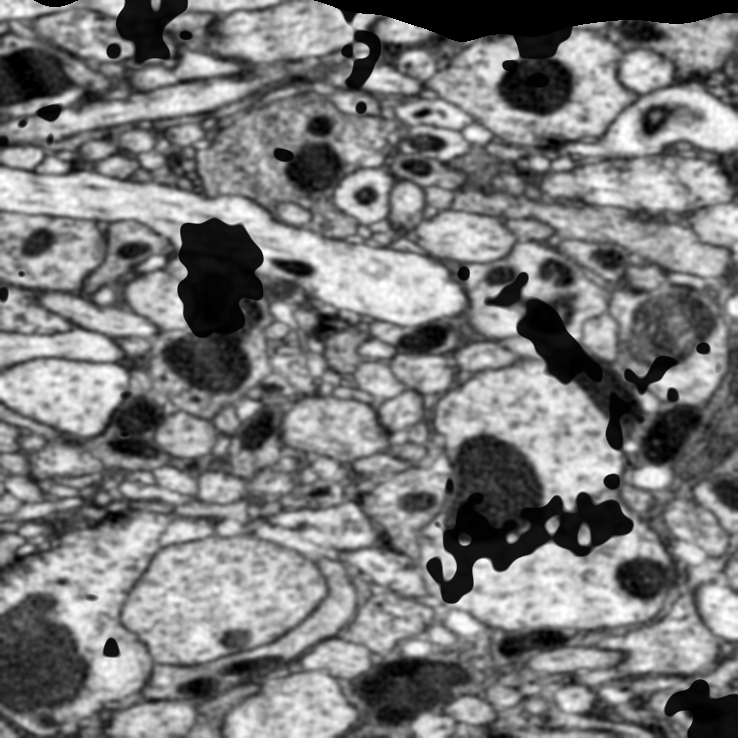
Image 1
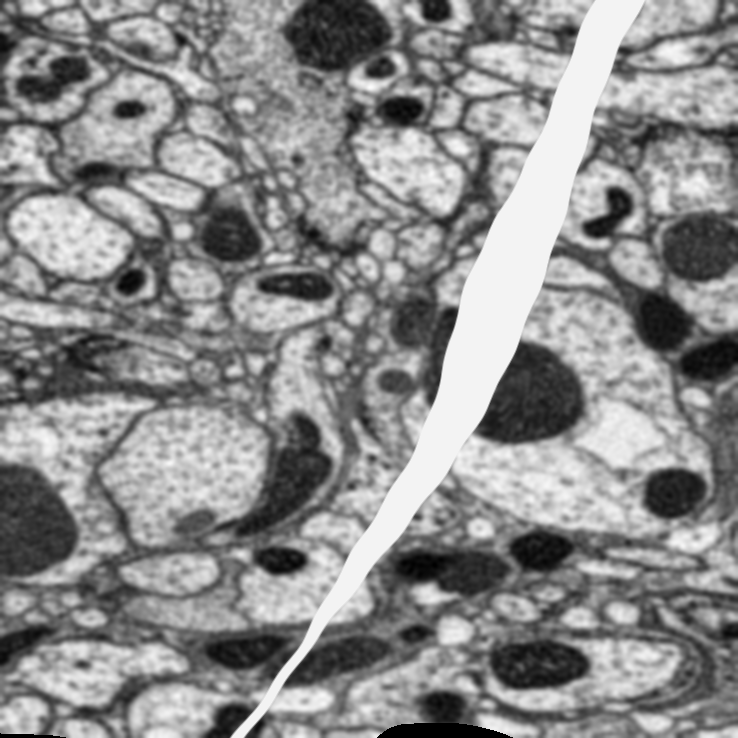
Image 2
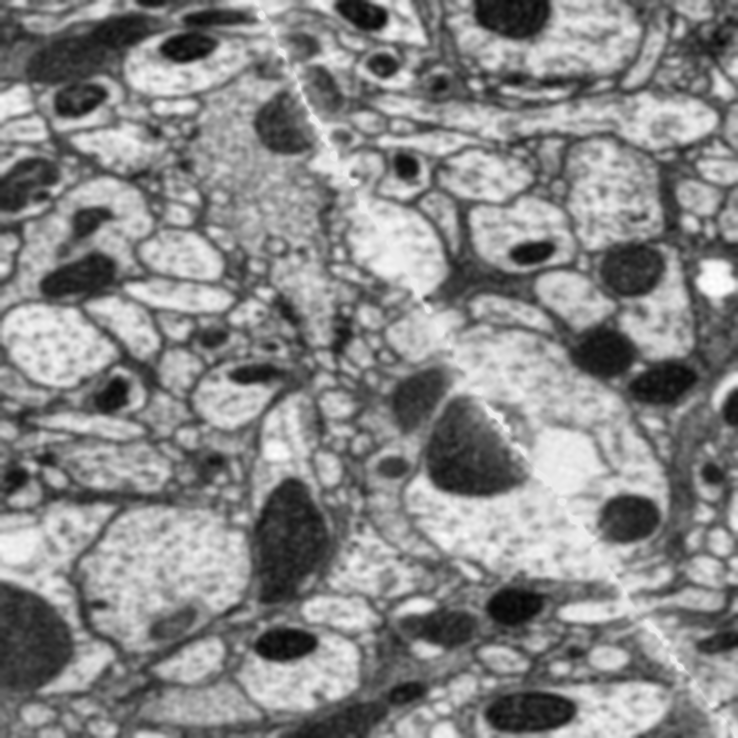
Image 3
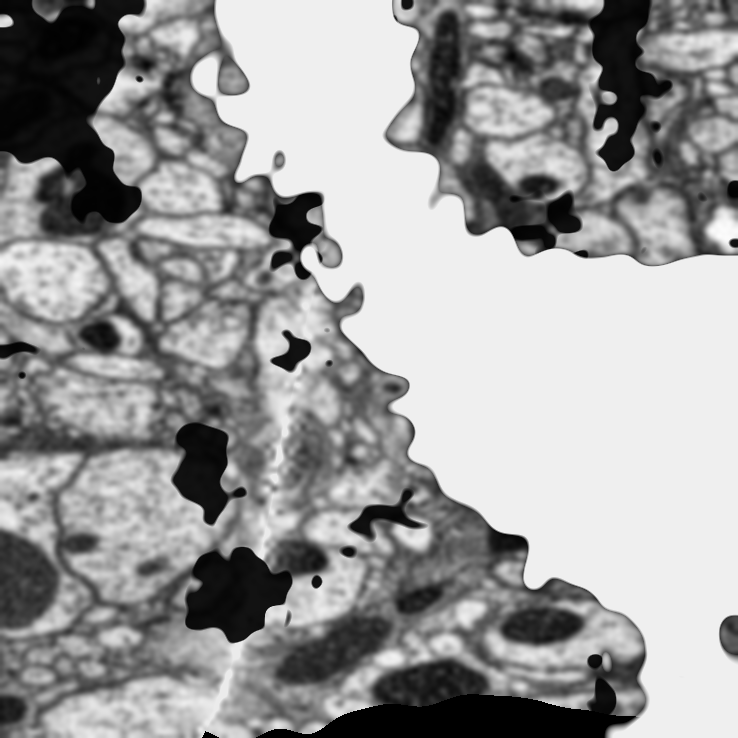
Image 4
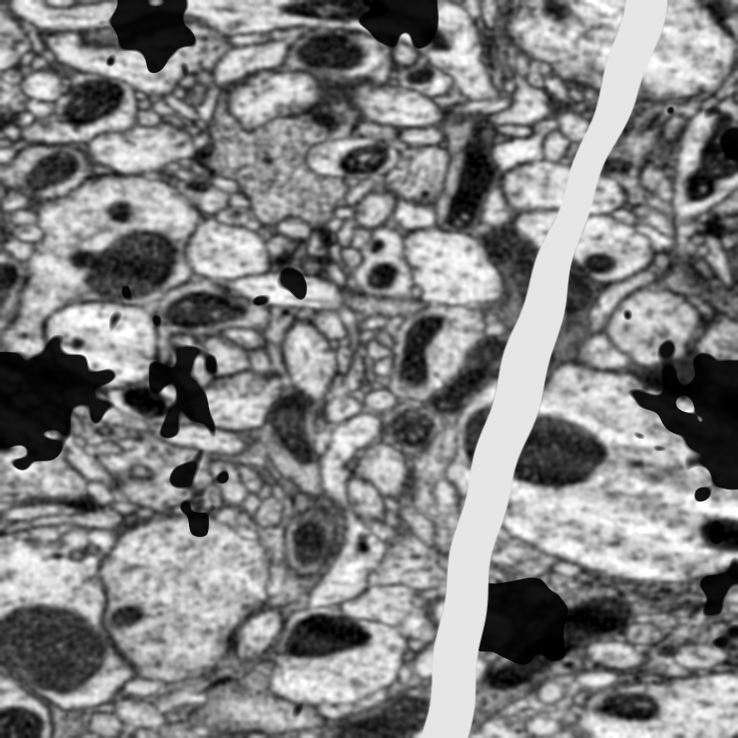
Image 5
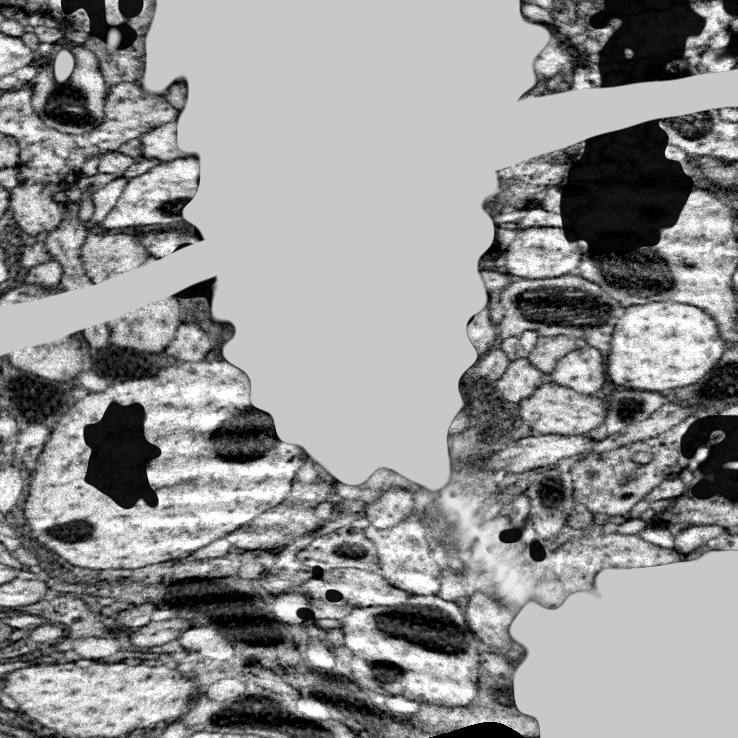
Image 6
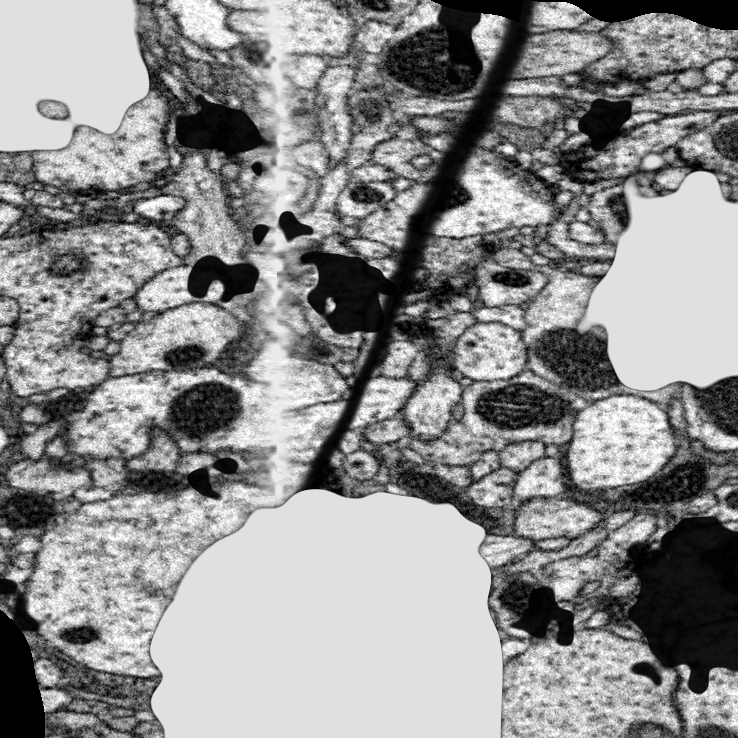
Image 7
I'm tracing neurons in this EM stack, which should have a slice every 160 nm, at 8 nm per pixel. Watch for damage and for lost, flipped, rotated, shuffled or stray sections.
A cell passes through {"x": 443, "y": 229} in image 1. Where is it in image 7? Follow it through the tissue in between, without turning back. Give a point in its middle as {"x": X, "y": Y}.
{"x": 171, "y": 288}

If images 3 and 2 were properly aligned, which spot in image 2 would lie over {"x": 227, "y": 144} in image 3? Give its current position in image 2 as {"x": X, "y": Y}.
{"x": 254, "y": 54}

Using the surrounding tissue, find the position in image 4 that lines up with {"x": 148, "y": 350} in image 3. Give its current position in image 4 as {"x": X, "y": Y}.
{"x": 141, "y": 281}

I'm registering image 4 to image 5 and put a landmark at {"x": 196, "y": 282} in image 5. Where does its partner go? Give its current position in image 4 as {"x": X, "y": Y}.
{"x": 154, "y": 225}

